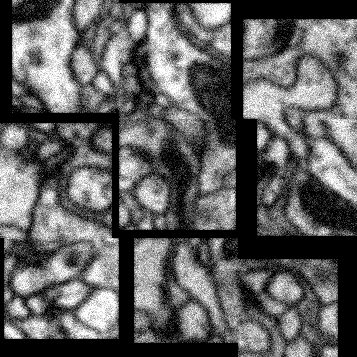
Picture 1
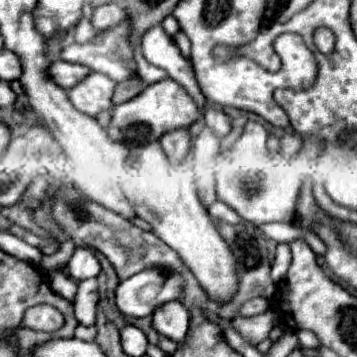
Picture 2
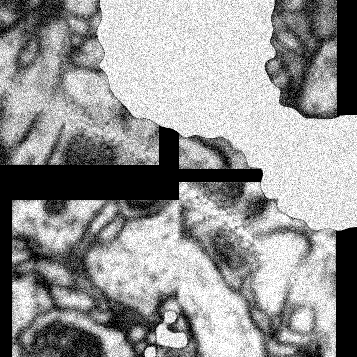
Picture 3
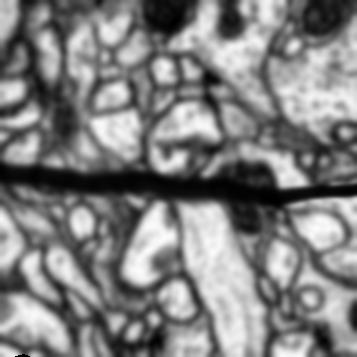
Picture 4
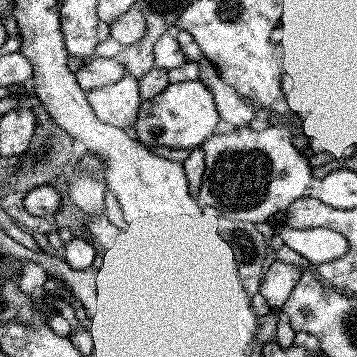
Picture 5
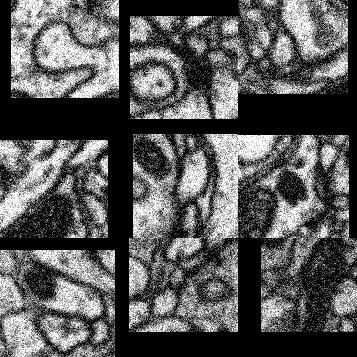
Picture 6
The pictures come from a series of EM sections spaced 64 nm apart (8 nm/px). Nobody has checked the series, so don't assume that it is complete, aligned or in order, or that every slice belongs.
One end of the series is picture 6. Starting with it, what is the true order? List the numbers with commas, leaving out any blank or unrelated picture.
6, 1, 2, 5, 4, 3

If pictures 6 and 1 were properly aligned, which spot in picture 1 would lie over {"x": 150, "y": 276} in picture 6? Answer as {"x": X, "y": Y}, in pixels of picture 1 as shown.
{"x": 315, "y": 321}

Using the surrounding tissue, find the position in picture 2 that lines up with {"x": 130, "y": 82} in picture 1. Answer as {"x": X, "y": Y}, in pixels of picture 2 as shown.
{"x": 268, "y": 318}

